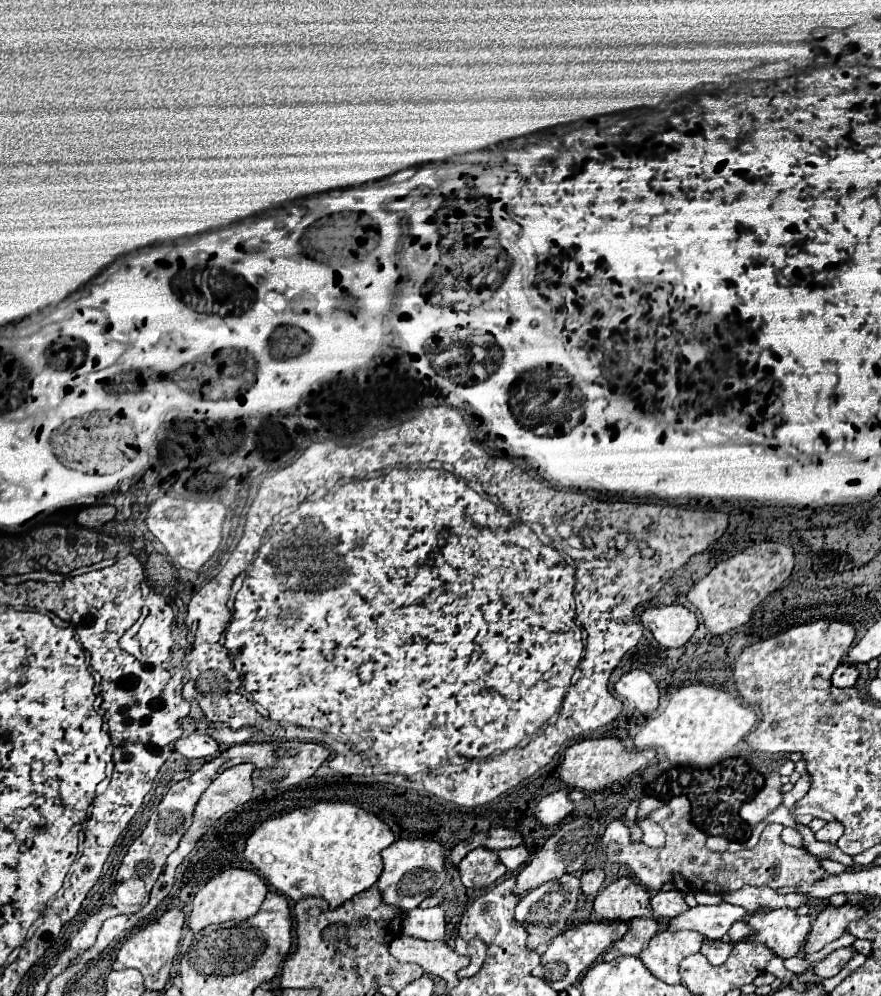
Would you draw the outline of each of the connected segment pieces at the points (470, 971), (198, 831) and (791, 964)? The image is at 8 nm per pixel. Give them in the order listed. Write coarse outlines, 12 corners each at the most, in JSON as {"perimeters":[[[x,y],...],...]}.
{"perimeters":[[[455,940],[455,952],[471,962],[457,978],[475,976],[485,960],[485,942]],[[251,764],[223,770],[201,794],[193,824],[167,858],[145,918],[173,888],[175,868],[225,812],[251,798]],[[801,956],[787,958],[785,968],[801,974],[809,968],[809,962]]]}

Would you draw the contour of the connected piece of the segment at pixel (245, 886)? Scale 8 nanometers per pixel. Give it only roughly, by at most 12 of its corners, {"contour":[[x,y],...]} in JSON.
{"contour":[[229,868],[195,894],[189,928],[247,920],[267,886]]}

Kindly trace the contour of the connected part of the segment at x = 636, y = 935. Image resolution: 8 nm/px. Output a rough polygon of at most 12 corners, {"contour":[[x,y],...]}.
{"contour":[[653,918],[629,920],[627,934],[613,942],[605,960],[639,956],[659,930]]}

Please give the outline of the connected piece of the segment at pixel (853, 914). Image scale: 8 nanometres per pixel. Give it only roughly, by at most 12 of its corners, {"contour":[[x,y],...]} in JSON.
{"contour":[[827,906],[815,920],[803,952],[813,954],[865,916],[859,906]]}

